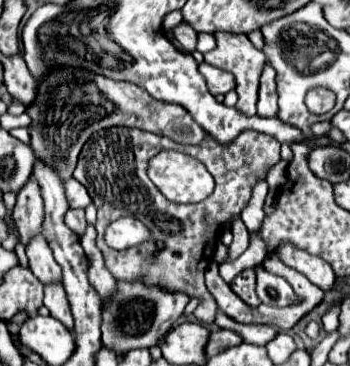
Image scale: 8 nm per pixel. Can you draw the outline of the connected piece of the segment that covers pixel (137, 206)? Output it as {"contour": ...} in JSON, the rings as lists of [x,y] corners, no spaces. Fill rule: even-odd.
{"contour":[[[119,126],[119,128],[107,128],[107,130],[97,132],[83,146],[73,176],[87,188],[89,196],[93,198],[93,204],[97,206],[97,224],[95,224],[97,246],[103,252],[107,270],[111,270],[115,278],[133,280],[133,278],[143,276],[145,282],[167,286],[167,290],[171,292],[185,292],[191,298],[193,296],[201,298],[201,304],[195,310],[195,316],[203,324],[211,326],[215,322],[217,306],[215,306],[215,298],[207,294],[205,270],[209,262],[213,260],[221,224],[229,222],[233,216],[237,216],[247,206],[251,198],[251,190],[261,178],[261,174],[267,174],[279,160],[281,160],[279,142],[271,136],[265,136],[253,130],[243,131],[227,146],[221,146],[209,134],[197,146],[183,146],[165,136],[143,132],[139,128],[127,130]],[[161,150],[179,150],[203,162],[217,184],[213,194],[197,204],[183,206],[183,204],[169,202],[147,176],[149,160]],[[123,216],[139,218],[149,228],[153,240],[141,242],[125,250],[109,248],[103,238],[105,228],[109,226],[109,222],[119,220]],[[155,242],[163,242],[165,248],[163,252],[153,256]]]}

